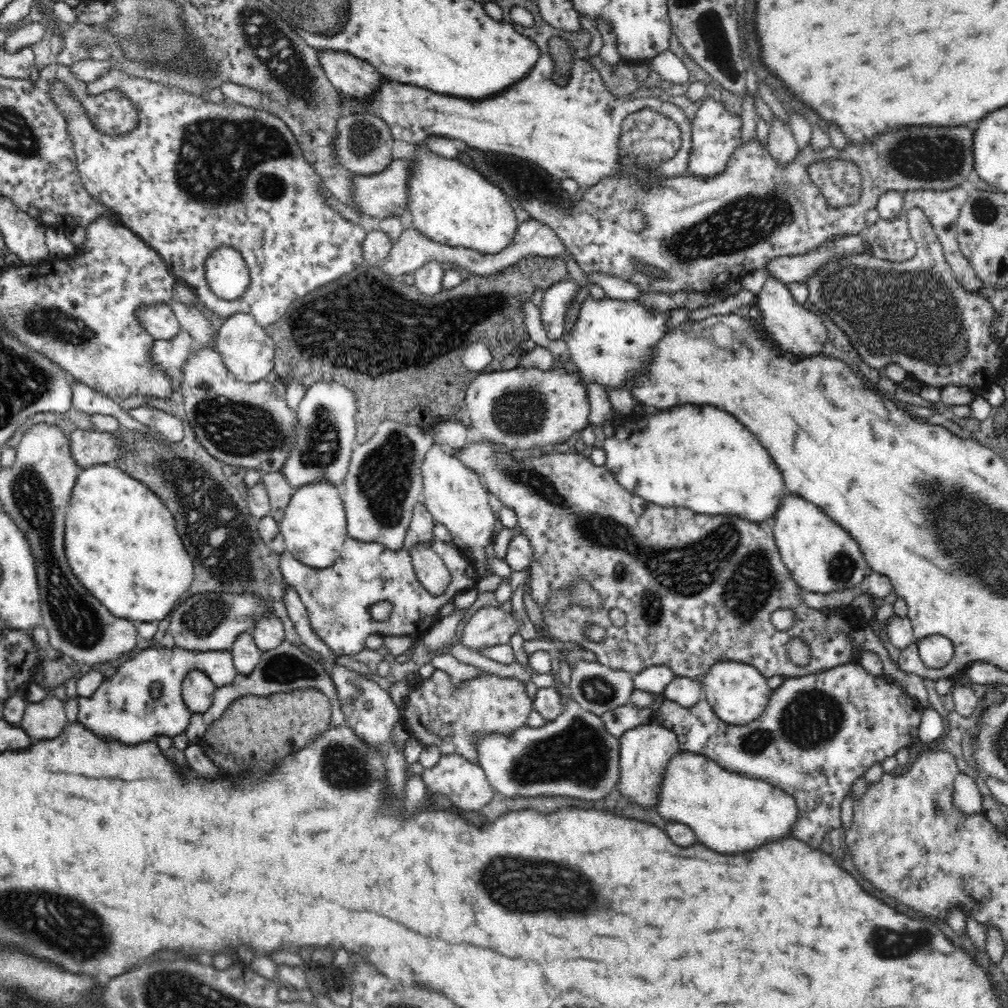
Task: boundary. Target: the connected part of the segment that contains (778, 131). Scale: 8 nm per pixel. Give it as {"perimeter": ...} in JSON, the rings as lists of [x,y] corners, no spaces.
{"perimeter":[[[776,120],[772,123],[767,148],[769,149],[770,157],[782,169],[787,167],[799,152],[792,131],[788,129],[788,124],[784,124],[782,120]]]}

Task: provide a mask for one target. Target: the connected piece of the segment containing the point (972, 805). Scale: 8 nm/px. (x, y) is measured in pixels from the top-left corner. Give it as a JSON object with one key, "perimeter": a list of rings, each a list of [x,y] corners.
{"perimeter":[[[960,772],[954,780],[953,787],[952,807],[960,813],[960,817],[983,813],[983,798],[978,783],[976,783],[976,778]]]}

